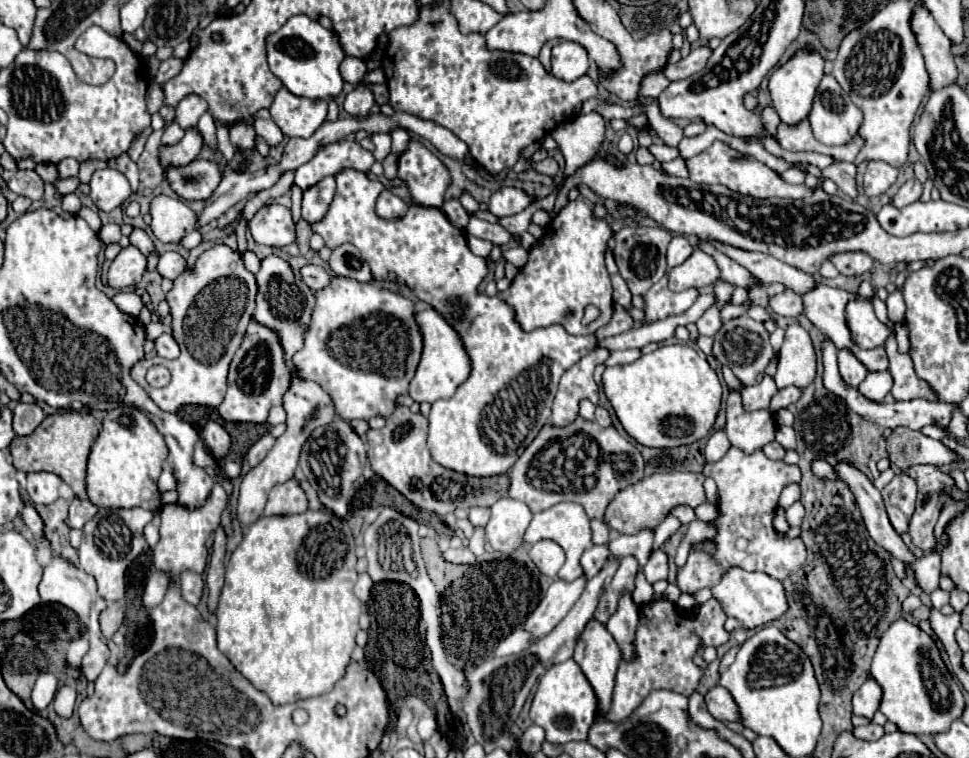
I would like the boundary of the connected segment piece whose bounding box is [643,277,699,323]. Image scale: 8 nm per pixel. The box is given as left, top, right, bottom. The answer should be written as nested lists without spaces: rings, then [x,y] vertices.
[[[663,277],[663,281],[657,281],[643,297],[645,299],[643,323],[653,323],[653,321],[665,319],[669,315],[681,315],[695,303],[697,297],[699,297],[697,289],[687,289],[683,293],[669,291],[667,281]]]

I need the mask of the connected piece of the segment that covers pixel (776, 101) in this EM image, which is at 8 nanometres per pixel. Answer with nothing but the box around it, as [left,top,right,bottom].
[769,49,823,125]

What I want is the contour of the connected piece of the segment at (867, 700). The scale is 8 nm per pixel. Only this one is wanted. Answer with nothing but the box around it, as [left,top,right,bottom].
[853,677,883,719]

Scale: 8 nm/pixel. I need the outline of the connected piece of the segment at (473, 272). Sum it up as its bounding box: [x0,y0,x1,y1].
[311,169,599,477]

